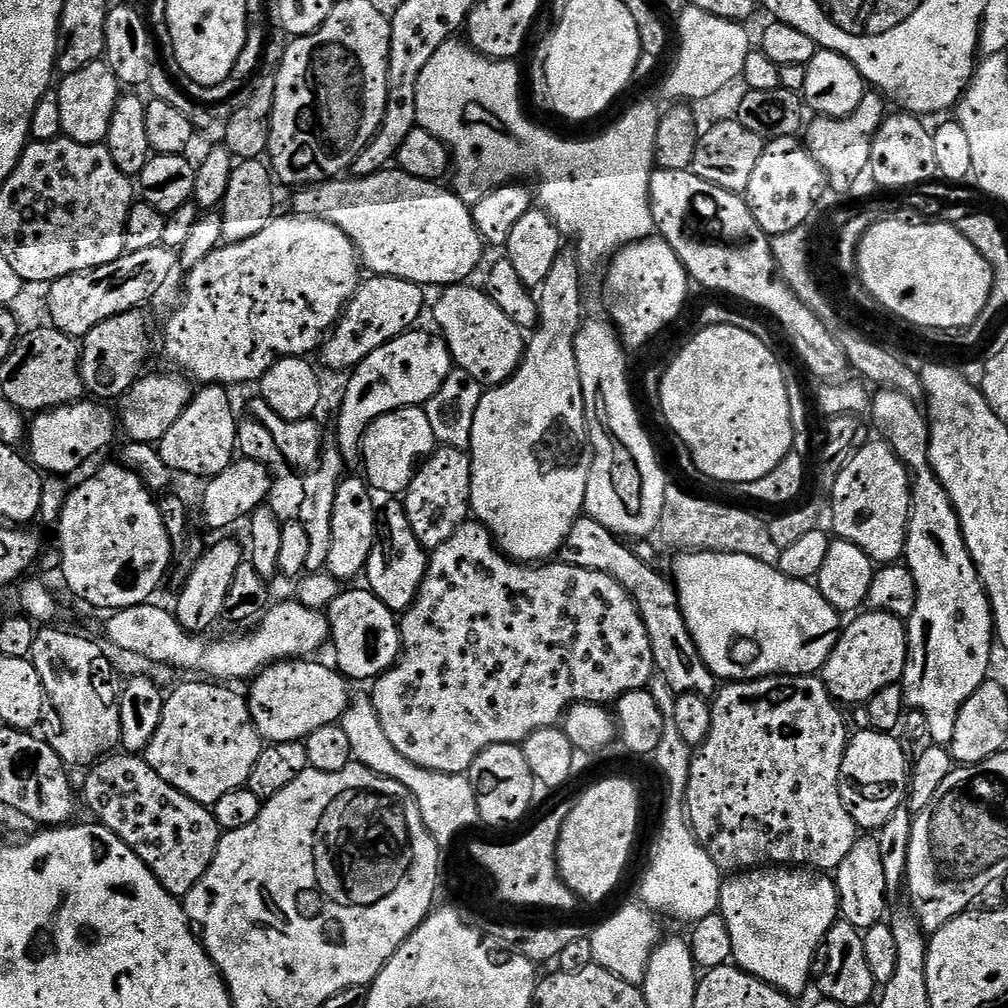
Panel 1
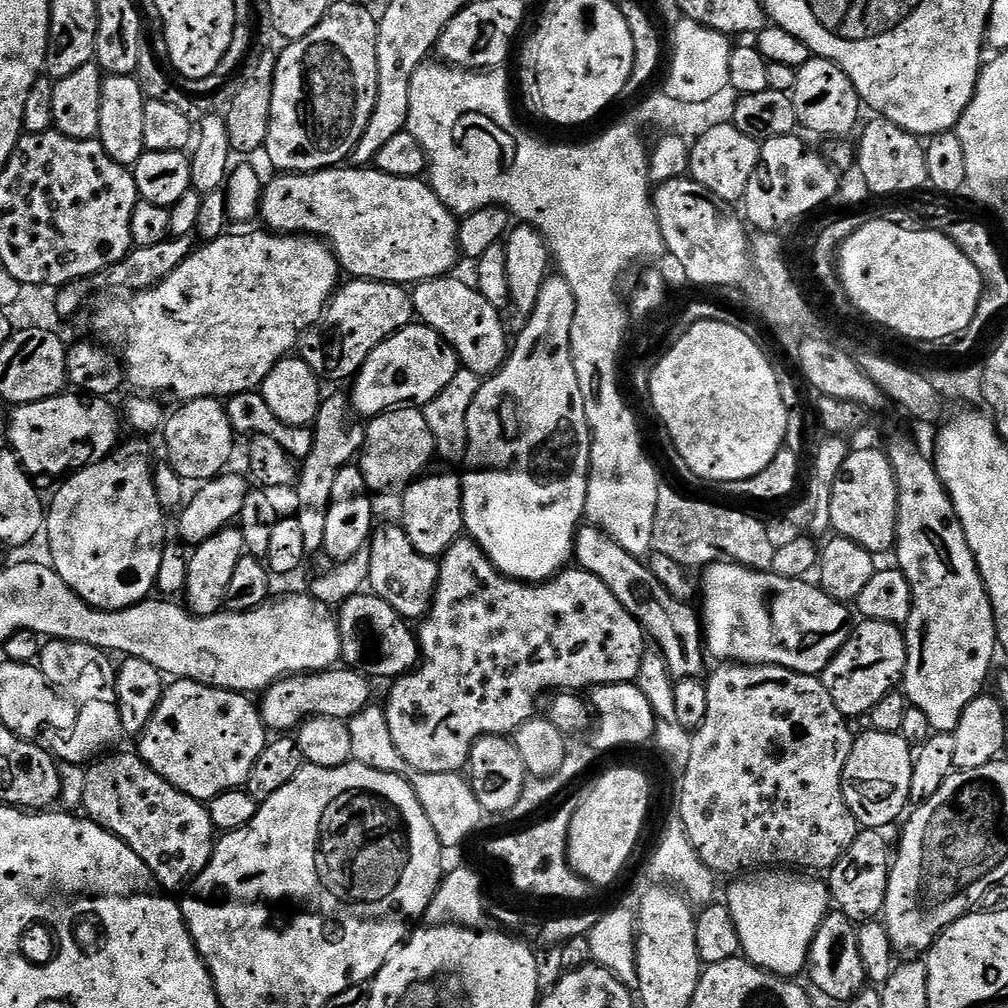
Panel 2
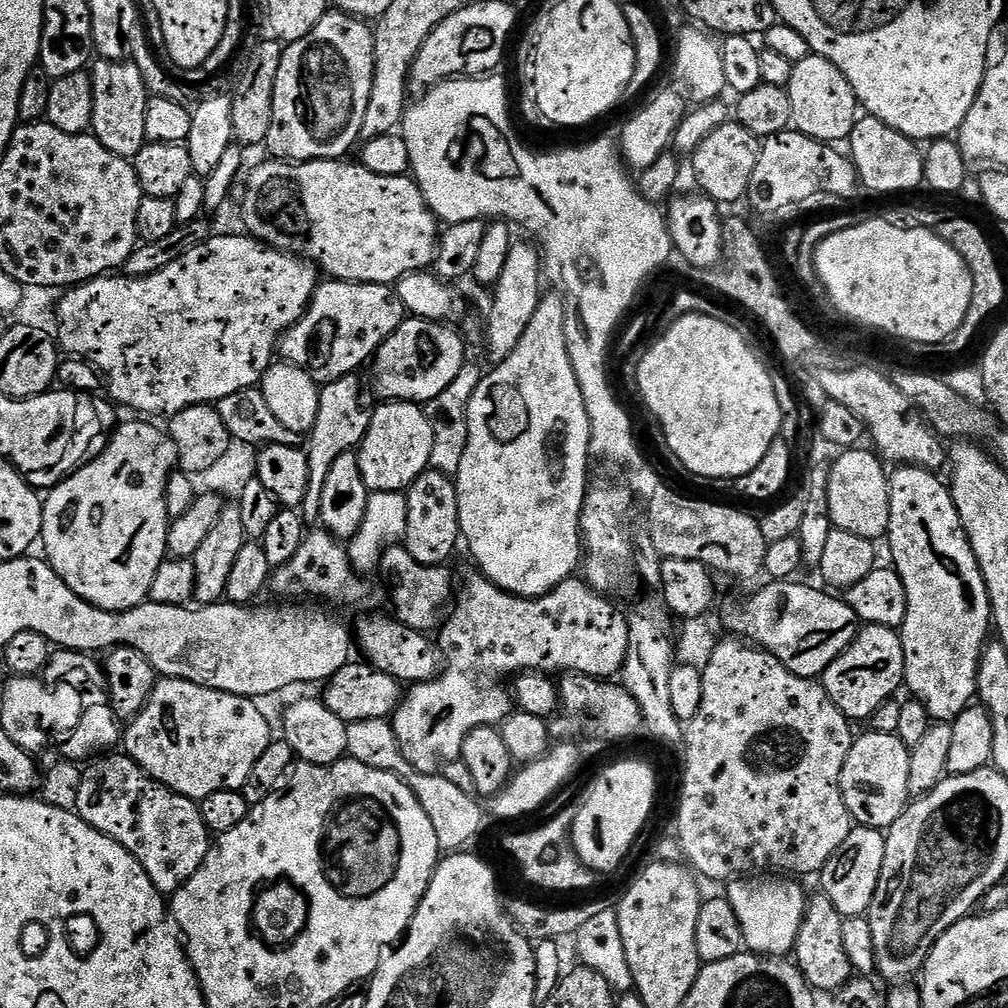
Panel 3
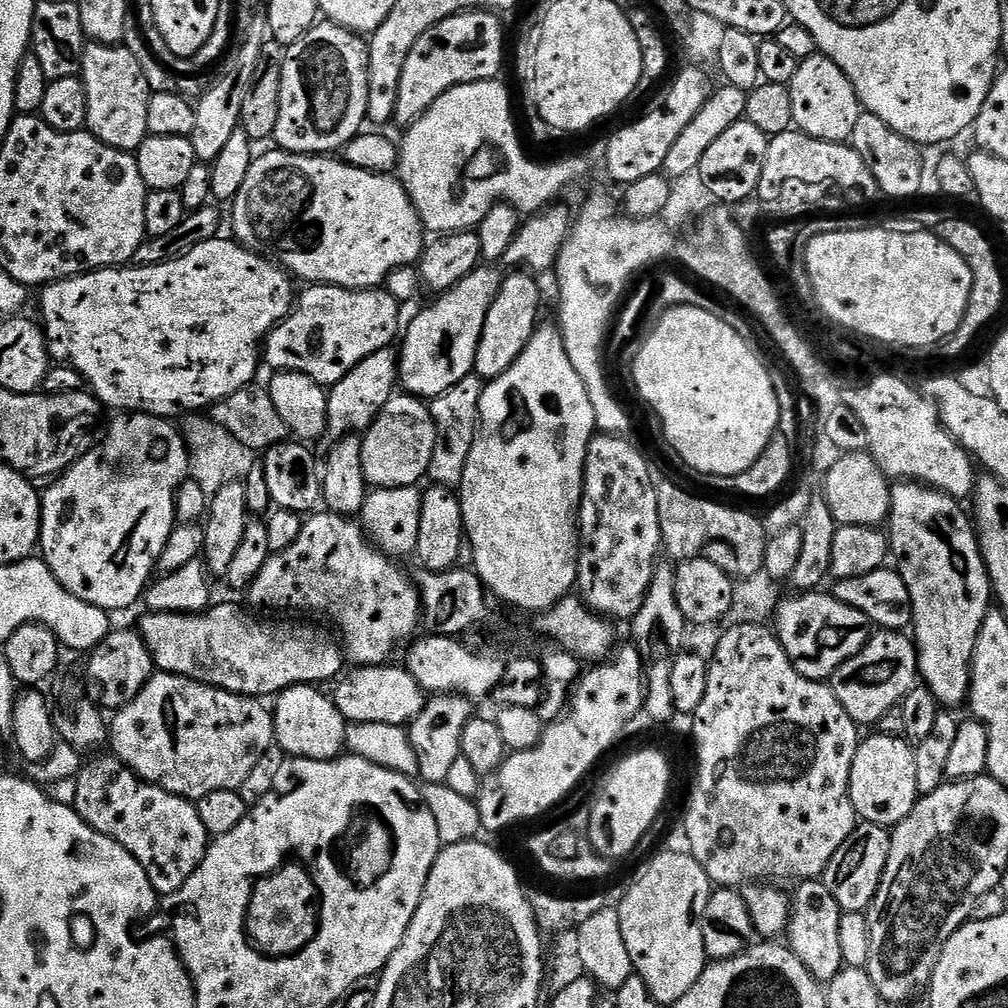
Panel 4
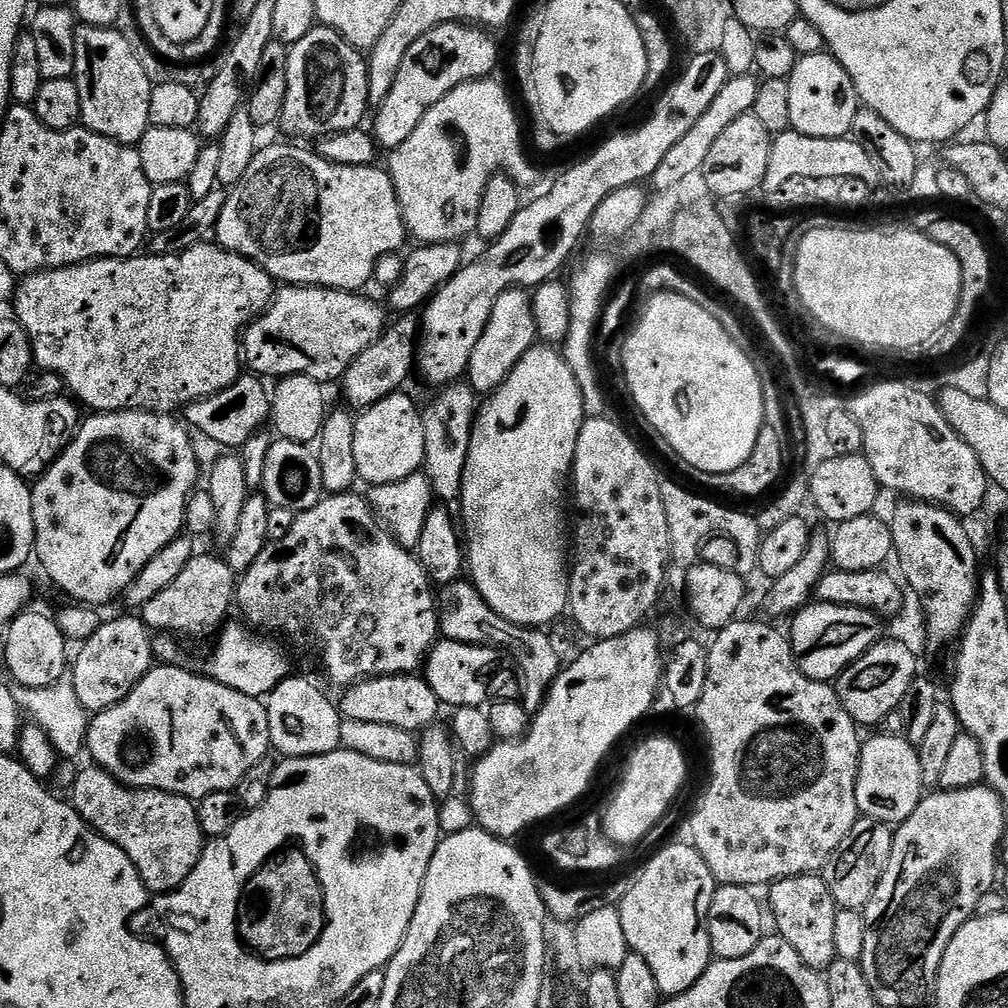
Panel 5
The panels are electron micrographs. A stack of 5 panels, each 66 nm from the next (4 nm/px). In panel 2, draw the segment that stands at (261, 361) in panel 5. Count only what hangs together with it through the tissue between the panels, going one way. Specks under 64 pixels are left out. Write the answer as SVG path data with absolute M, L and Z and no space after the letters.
M352 278L347 282L348 285L345 283L343 286L337 287L324 313L320 315L320 321L313 324L301 336L298 345L299 359L304 360L306 366L310 366L310 370L325 381L344 379L347 381L349 378L355 377L366 362L368 355L383 340L390 338L398 330L402 330L406 325L413 323L414 320L412 297L407 287L387 284L381 280L357 280Z

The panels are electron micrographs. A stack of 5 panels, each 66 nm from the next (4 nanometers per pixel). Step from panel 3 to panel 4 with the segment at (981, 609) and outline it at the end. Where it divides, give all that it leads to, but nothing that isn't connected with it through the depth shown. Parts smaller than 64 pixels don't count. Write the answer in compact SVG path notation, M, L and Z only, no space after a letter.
M896 482L891 485L892 493L890 494L891 512L888 514L886 521L886 535L890 541L890 556L894 561L894 567L899 572L902 582L906 582L906 590L910 590L910 602L912 603L912 622L910 625L911 635L914 637L916 645L916 666L918 669L919 679L925 688L932 692L934 699L940 706L952 706L948 704L963 705L968 698L968 688L972 684L972 655L974 654L974 642L978 638L978 630L982 630L982 622L986 614L990 611L990 605L994 600L992 591L992 579L988 577L988 567L984 564L984 559L980 553L980 542L976 534L973 521L966 513L960 509L961 501L946 492L928 487L927 484L917 482Z

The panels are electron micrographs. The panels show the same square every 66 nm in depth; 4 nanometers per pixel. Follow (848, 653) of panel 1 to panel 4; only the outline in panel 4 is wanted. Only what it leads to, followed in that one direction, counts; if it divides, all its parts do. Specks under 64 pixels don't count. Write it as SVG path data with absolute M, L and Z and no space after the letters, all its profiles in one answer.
M877 631L830 678L832 692L842 702L842 710L850 714L857 726L864 724L879 725L886 710L897 707L904 697L918 684L918 669L916 666L916 645L903 631Z

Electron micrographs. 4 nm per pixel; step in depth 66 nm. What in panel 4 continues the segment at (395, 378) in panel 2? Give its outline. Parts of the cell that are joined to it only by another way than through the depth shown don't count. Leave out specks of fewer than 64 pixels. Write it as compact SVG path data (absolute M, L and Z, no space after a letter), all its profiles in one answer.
M479 265L449 292L439 293L435 297L436 304L422 309L409 324L407 321L402 336L404 345L399 345L398 348L398 384L405 393L421 398L439 397L473 373L486 316L503 280L501 272L494 268L497 267Z

